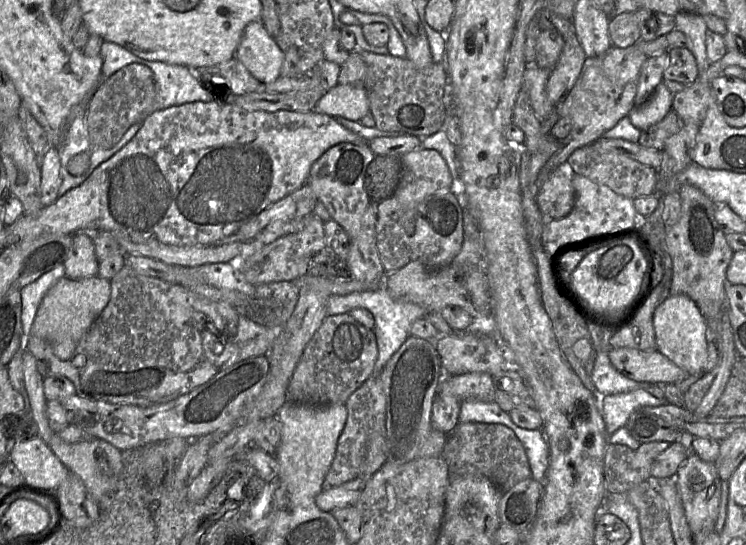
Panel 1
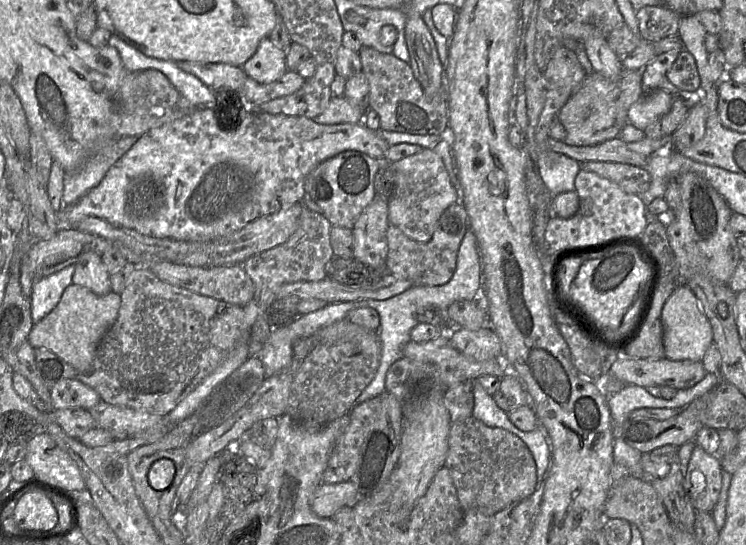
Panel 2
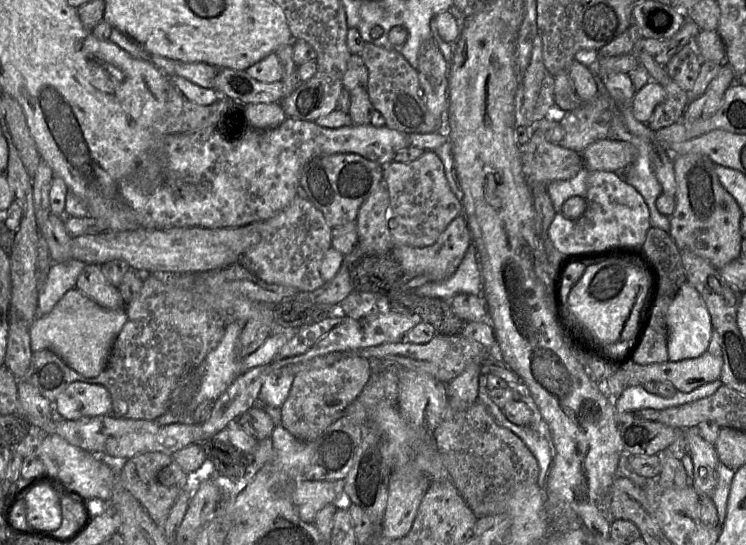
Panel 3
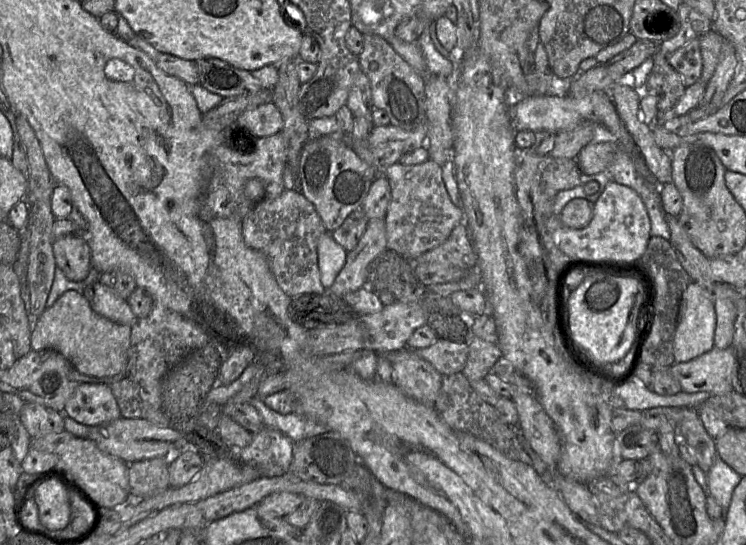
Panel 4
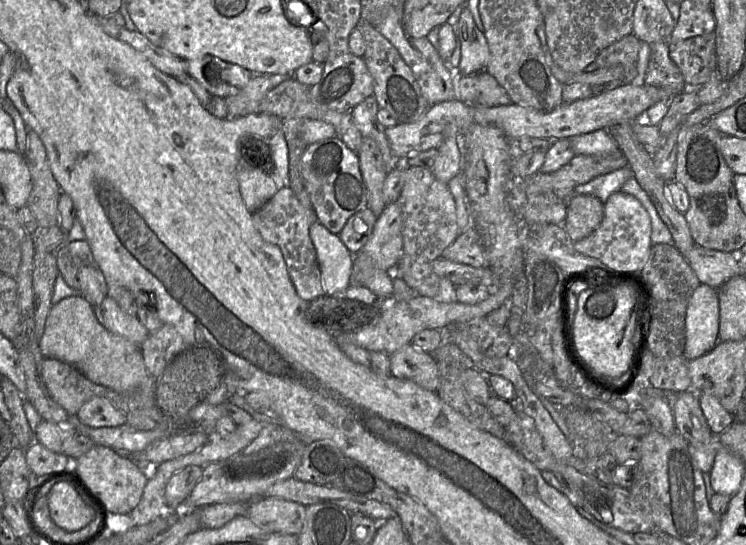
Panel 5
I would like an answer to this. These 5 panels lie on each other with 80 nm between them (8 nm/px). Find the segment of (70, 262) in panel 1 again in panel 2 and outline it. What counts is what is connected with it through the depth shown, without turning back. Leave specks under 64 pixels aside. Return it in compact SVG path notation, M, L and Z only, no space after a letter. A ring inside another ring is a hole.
M93 251L86 252L75 263L72 281L97 295L106 295L112 290L110 274L101 256Z

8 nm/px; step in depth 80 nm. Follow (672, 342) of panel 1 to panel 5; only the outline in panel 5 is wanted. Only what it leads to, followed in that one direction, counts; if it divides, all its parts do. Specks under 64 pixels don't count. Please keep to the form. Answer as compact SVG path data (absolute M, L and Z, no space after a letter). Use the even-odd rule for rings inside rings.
M700 283L687 306L686 341L682 356L691 361L714 349L719 342L719 326L717 289Z

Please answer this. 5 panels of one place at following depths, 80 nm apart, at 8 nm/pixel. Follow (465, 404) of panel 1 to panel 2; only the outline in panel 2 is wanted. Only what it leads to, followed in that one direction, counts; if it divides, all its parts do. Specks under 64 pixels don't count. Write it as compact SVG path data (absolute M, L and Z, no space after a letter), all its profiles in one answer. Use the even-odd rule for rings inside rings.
M477 380L473 383L473 394L472 417L488 426L503 428L514 434L514 424L509 420L508 413L497 406L492 396Z

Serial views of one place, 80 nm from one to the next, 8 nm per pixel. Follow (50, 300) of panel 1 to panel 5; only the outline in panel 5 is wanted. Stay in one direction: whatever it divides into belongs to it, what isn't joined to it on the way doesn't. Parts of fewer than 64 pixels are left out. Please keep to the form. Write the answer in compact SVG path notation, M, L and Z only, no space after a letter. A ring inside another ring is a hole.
M81 295L64 298L50 307L39 349L45 357L64 361L92 382L118 393L138 387L148 376L140 347L107 330L97 319L93 306Z

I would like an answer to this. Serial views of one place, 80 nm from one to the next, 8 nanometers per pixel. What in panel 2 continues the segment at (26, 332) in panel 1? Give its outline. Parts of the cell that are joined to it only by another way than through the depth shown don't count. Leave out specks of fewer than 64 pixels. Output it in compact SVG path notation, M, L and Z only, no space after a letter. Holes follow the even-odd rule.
M70 264L35 281L31 299L31 315L34 324L55 308L64 290L73 283L74 271L75 264Z

